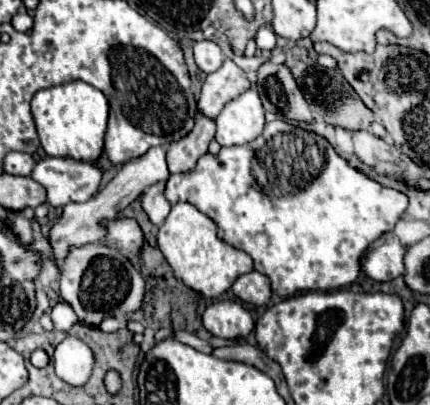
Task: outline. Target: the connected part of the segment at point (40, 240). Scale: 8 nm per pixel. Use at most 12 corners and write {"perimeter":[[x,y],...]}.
{"perimeter":[[31,220],[33,228],[33,248],[41,256],[51,258],[51,244],[47,236],[41,232],[41,224]]}

